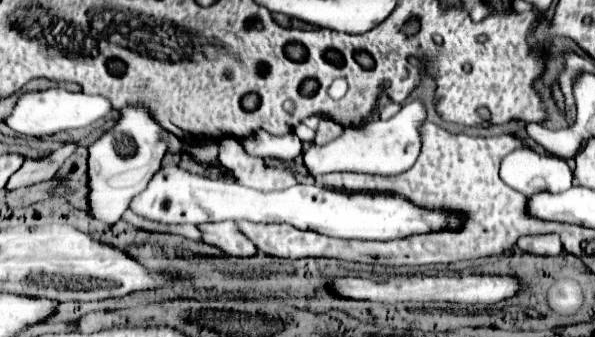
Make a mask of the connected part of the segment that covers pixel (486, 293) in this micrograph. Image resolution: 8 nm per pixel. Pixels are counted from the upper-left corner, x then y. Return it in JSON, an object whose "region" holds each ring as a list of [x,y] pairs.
{"region":[[[396,275],[390,277],[390,281],[372,281],[364,277],[342,277],[332,279],[330,289],[340,297],[352,297],[352,299],[370,299],[370,301],[382,301],[382,303],[398,303],[398,301],[452,301],[452,303],[480,303],[490,305],[496,301],[502,301],[506,297],[512,297],[522,283],[516,277],[508,275],[448,275],[448,277],[432,277],[432,275]]]}

